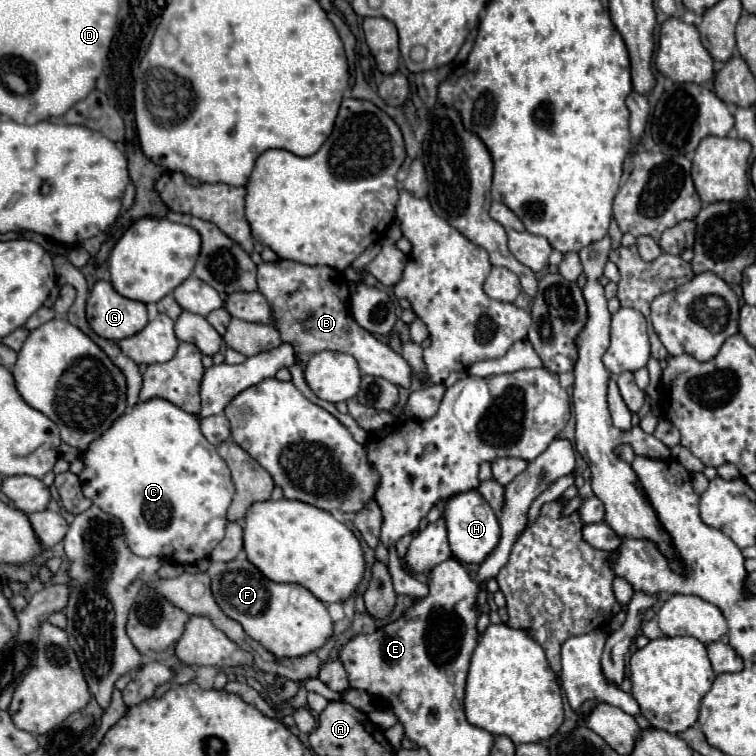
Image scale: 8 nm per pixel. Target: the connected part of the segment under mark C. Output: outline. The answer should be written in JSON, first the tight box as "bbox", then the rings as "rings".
{"bbox":[78,397,234,563],"rings":[[[152,397],[144,403],[138,401],[132,409],[120,415],[108,431],[88,445],[82,459],[84,469],[78,475],[82,495],[122,521],[128,547],[136,555],[160,555],[172,563],[194,563],[208,557],[220,539],[224,539],[224,527],[228,523],[226,509],[232,501],[234,487],[228,465],[216,453],[216,447],[204,439],[196,415],[190,415],[160,397]]]}

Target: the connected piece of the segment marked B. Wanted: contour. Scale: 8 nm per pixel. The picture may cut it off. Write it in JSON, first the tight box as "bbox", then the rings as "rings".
{"bbox":[258,259,410,387],"rings":[[[280,259],[276,263],[258,265],[258,291],[266,297],[272,309],[272,321],[282,343],[290,343],[298,355],[314,355],[318,351],[342,351],[358,361],[362,375],[384,377],[390,383],[410,387],[410,365],[402,355],[390,349],[384,341],[364,331],[350,315],[350,289],[346,277],[324,265],[302,265]]]}

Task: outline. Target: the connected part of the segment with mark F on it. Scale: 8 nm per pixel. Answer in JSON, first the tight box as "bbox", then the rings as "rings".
{"bbox":[212,557,332,655],"rings":[[[236,557],[228,563],[212,563],[212,595],[220,609],[234,621],[238,621],[244,631],[268,647],[274,655],[306,655],[320,649],[332,635],[332,619],[328,609],[320,599],[316,599],[302,585],[274,583],[266,579],[246,557]]]}

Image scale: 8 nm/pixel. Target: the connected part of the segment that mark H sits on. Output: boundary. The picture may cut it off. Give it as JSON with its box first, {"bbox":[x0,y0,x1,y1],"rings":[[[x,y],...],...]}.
{"bbox":[442,489,500,563],"rings":[[[476,489],[464,491],[464,493],[458,493],[458,495],[450,497],[446,507],[444,507],[442,517],[444,517],[446,529],[448,529],[450,549],[452,549],[454,557],[462,563],[482,563],[500,539],[498,517],[494,515],[488,501]]]}

